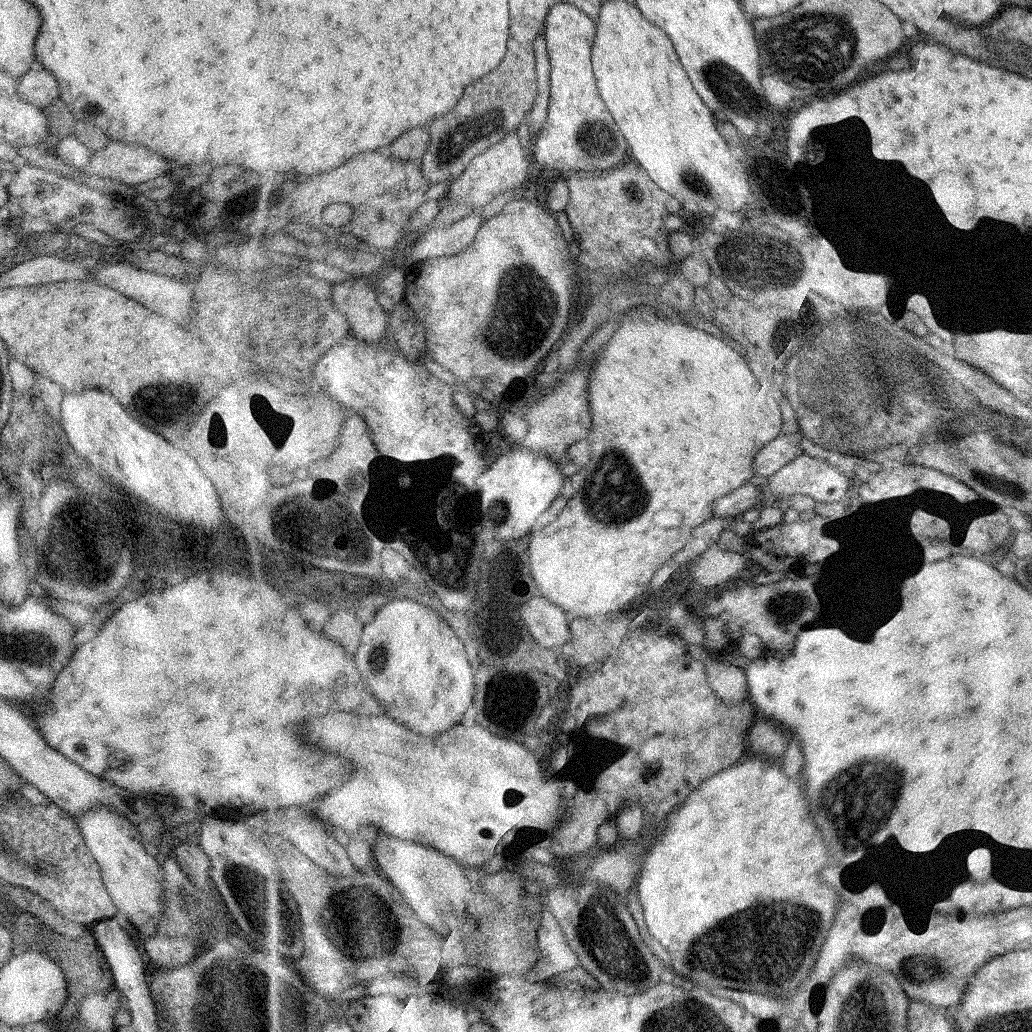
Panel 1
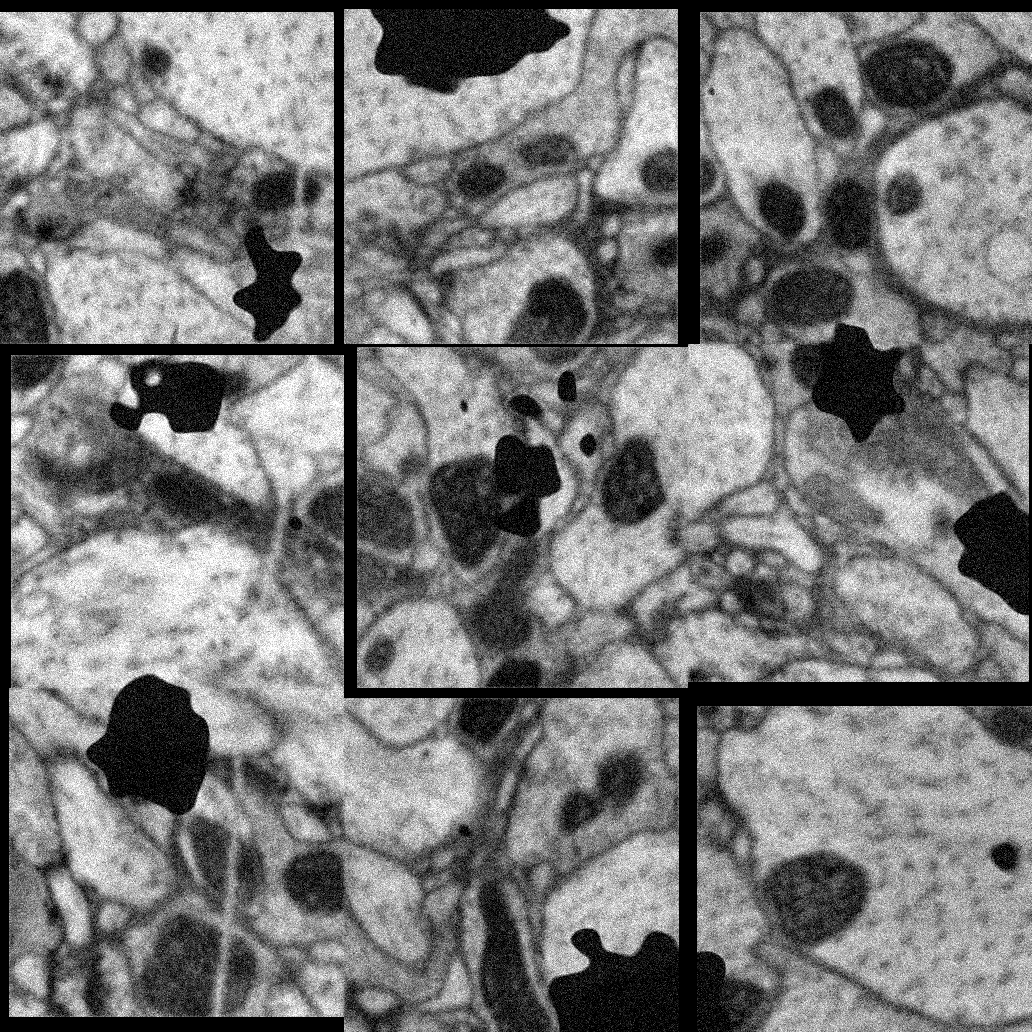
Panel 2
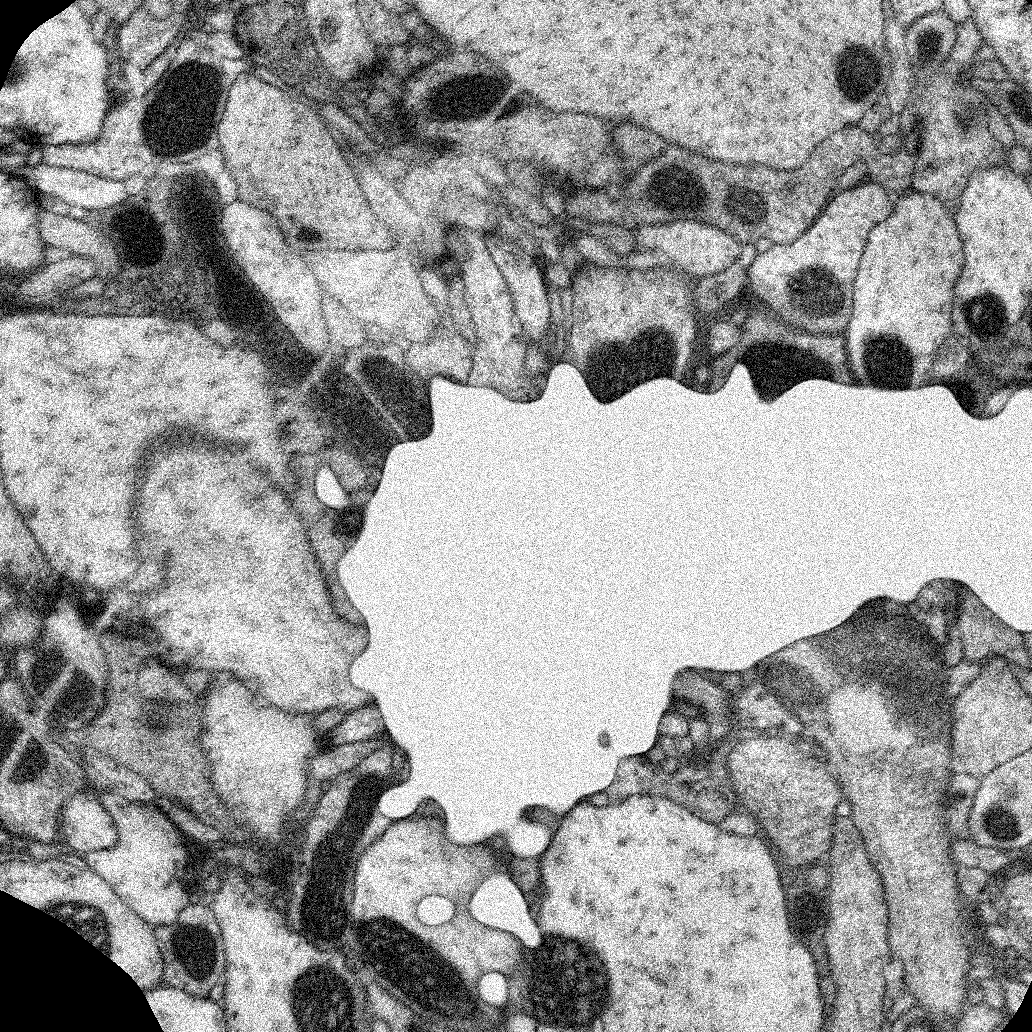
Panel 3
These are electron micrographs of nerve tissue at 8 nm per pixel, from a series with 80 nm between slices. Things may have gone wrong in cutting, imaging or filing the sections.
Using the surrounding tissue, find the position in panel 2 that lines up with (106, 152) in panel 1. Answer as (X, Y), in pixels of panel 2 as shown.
(165, 106)

